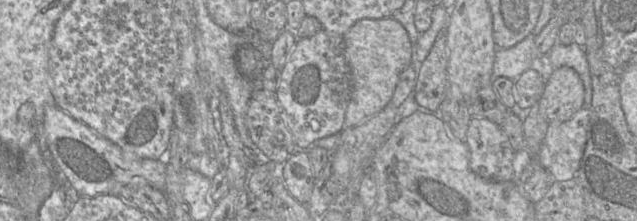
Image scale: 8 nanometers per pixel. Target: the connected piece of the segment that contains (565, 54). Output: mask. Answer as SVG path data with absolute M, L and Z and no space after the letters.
M556 42L551 50L544 54L553 68L568 66L579 75L584 87L584 106L589 107L592 101L592 81L584 49L575 42L563 45Z

